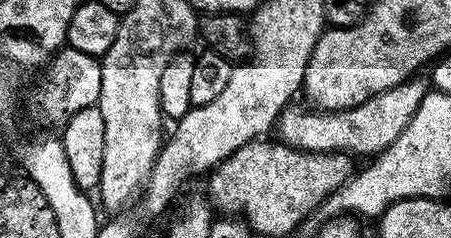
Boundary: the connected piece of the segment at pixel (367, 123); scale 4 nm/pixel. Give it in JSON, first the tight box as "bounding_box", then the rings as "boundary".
{"bounding_box":[278,78,428,157],"boundary":[[[419,78],[406,79],[401,85],[393,85],[393,89],[385,89],[385,93],[377,93],[369,97],[369,101],[344,111],[321,111],[288,105],[279,115],[278,138],[298,151],[339,151],[352,157],[374,157],[401,137],[405,125],[409,125],[413,113],[417,113],[421,101],[427,96],[428,80]]]}

